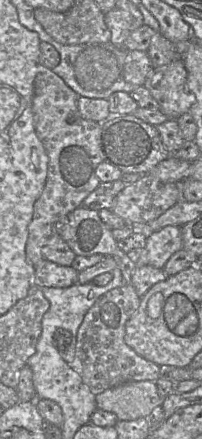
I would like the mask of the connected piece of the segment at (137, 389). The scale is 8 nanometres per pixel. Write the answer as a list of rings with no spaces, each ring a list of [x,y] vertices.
[[[154,381],[130,382],[96,395],[98,409],[114,413],[118,420],[126,421],[148,417],[164,399]]]

